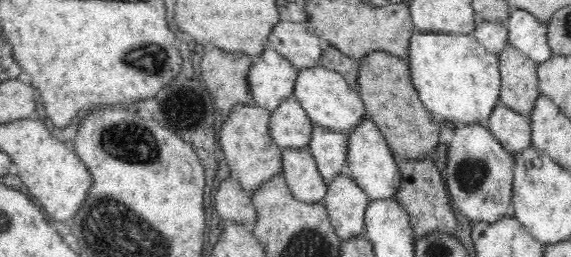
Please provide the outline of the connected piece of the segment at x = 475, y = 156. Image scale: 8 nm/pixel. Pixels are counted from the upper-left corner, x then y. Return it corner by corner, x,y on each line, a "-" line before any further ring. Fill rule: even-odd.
470,124
455,129
455,138
449,144
445,181
452,202
461,214
479,222
495,223
512,216
514,157
495,138
487,125

